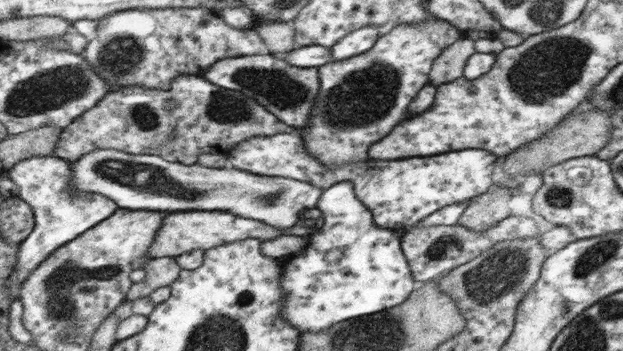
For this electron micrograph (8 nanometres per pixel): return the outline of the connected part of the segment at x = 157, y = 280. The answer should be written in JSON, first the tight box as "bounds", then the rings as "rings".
{"bounds":[128,257,182,300],"rings":[[[174,257],[151,259],[143,268],[145,278],[143,281],[133,283],[133,287],[129,288],[128,298],[130,300],[150,296],[153,290],[170,286],[182,270]]]}

